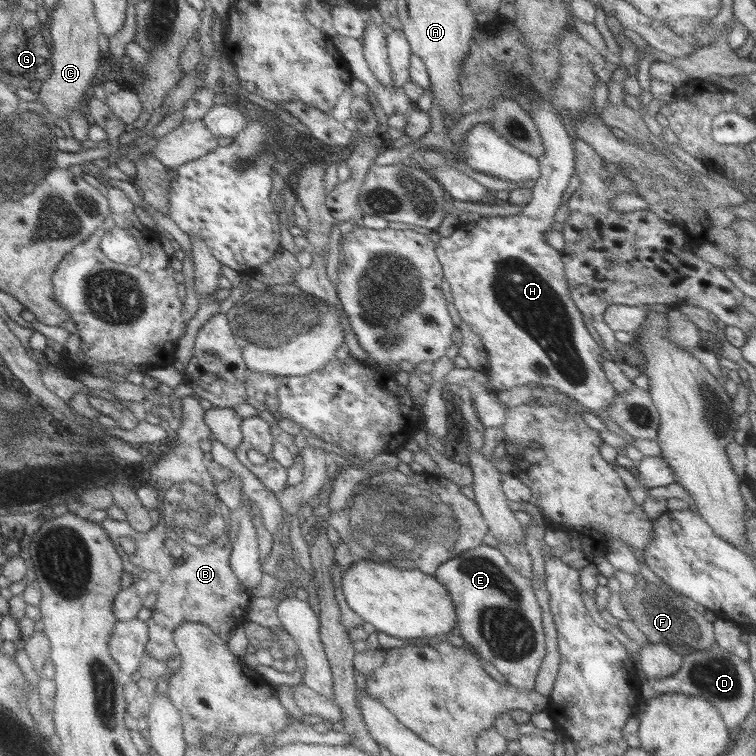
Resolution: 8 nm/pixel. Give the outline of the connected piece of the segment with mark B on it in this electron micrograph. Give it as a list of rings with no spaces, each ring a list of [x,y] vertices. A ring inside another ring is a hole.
[[[104,518],[99,521],[98,525],[107,533],[107,539],[111,541],[111,545],[116,547],[119,558],[122,562],[122,570],[133,577],[143,576],[151,570],[155,574],[159,574],[159,582],[163,584],[163,588],[157,594],[157,600],[150,608],[151,616],[147,620],[147,642],[144,646],[144,654],[154,658],[155,660],[163,661],[169,670],[176,671],[180,665],[180,658],[172,641],[172,634],[175,628],[180,624],[186,622],[194,622],[202,624],[212,630],[223,642],[227,643],[229,634],[233,628],[241,627],[246,621],[247,604],[251,599],[251,594],[247,592],[246,588],[237,580],[237,577],[232,573],[230,564],[228,563],[228,556],[231,550],[229,542],[225,546],[219,544],[207,544],[203,547],[195,547],[185,543],[176,537],[173,532],[169,532],[163,524],[157,523],[153,525],[153,532],[150,530],[145,533],[132,533],[131,539],[134,541],[136,551],[131,554],[124,553],[119,547],[119,537],[125,538],[128,535],[127,529],[124,525],[112,519]]]

